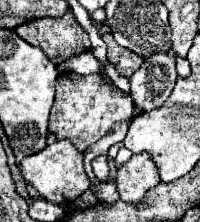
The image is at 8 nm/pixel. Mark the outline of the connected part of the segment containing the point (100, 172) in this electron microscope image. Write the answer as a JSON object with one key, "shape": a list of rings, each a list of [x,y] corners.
{"shape":[[[100,155],[92,161],[92,169],[94,169],[94,175],[98,179],[108,179],[110,177],[110,165],[108,165],[108,157],[106,155]]]}

